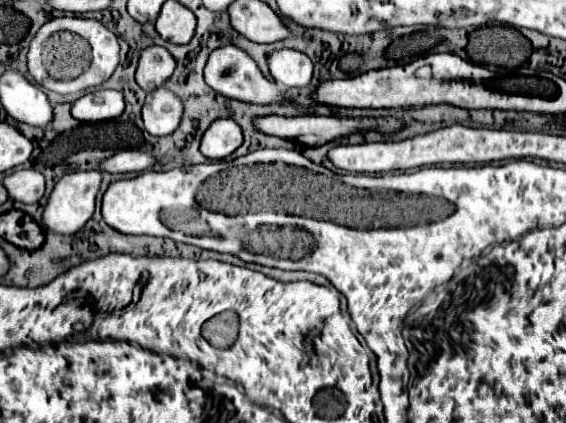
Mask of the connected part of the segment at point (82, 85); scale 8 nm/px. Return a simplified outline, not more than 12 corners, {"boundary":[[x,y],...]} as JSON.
{"boundary":[[52,18],[30,42],[40,86],[76,94],[118,66],[102,22]]}

